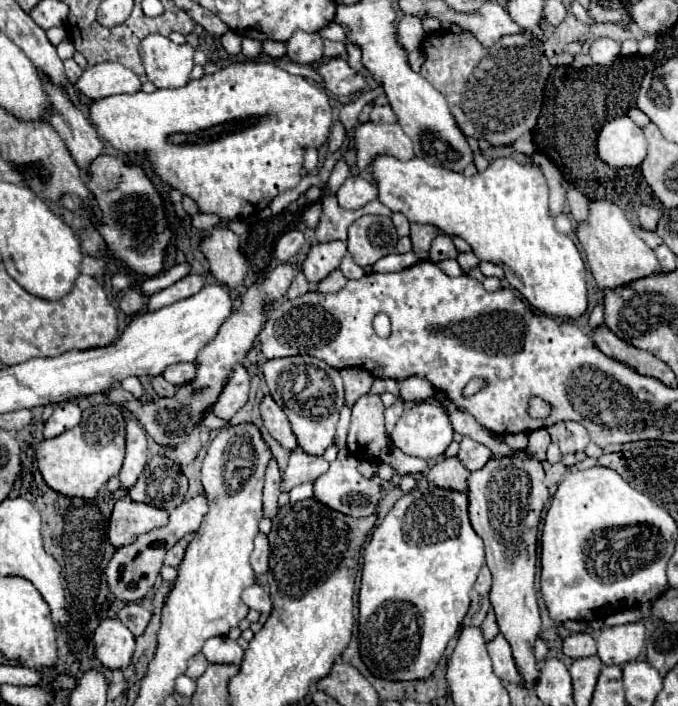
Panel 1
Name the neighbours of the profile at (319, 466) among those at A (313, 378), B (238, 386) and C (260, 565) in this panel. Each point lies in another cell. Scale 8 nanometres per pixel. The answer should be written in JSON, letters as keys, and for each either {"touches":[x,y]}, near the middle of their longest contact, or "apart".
{"A":{"touches":[307,452]},"B":"apart","C":"apart"}

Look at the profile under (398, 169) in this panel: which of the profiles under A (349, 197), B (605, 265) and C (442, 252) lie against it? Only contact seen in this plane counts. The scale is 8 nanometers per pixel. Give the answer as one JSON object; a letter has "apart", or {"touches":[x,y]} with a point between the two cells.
{"A":{"touches":[368,180]},"B":{"touches":[582,254]},"C":{"touches":[446,233]}}

